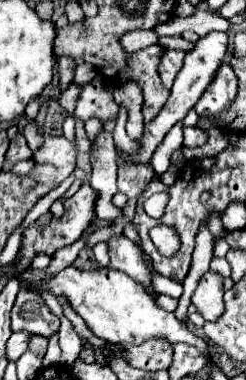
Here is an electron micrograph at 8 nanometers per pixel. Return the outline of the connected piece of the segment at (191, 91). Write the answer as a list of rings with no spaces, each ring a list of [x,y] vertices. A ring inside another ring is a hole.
[[[212,31],[212,33],[208,33],[204,39],[200,39],[192,51],[186,53],[184,67],[182,67],[180,73],[176,75],[176,81],[174,81],[174,85],[172,85],[172,89],[170,89],[172,93],[170,93],[166,105],[160,109],[160,113],[158,113],[150,123],[144,123],[144,135],[142,135],[142,139],[140,139],[140,149],[138,149],[136,153],[130,153],[130,155],[120,155],[124,161],[138,165],[138,163],[148,163],[148,161],[152,159],[152,153],[154,153],[156,147],[162,143],[164,135],[174,127],[176,121],[180,121],[180,119],[186,117],[186,113],[196,105],[196,101],[200,99],[200,95],[204,93],[204,89],[210,85],[210,81],[212,81],[216,69],[218,69],[220,63],[222,63],[222,57],[224,57],[226,49],[228,49],[228,35],[226,35],[226,33]]]

